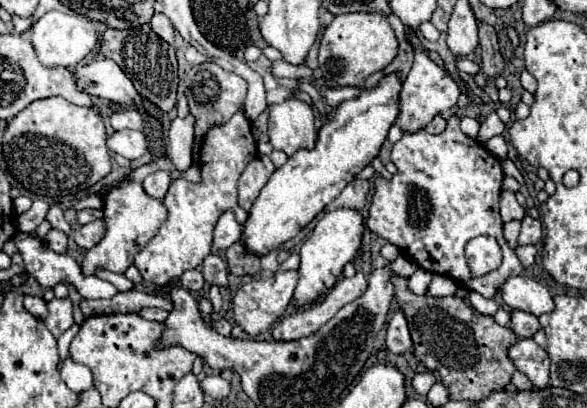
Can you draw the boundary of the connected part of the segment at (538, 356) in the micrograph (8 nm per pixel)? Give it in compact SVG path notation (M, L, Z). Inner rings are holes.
M520 339L508 351L516 369L522 371L536 389L546 389L550 385L550 359L548 353L536 345L534 339Z

